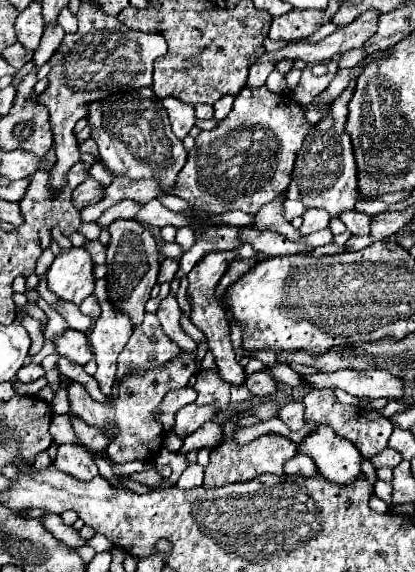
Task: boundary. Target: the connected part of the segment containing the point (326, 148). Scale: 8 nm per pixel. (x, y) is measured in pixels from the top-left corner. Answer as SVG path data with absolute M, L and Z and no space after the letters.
M355 79L349 81L345 91L333 101L331 109L323 115L323 119L305 135L303 147L297 153L295 169L293 169L293 181L289 183L287 197L299 199L307 207L321 207L327 209L331 217L337 217L341 211L353 209L357 203L359 191L357 191L357 163L353 157L353 143L349 133L345 133L345 121L349 115L349 101L353 97Z

